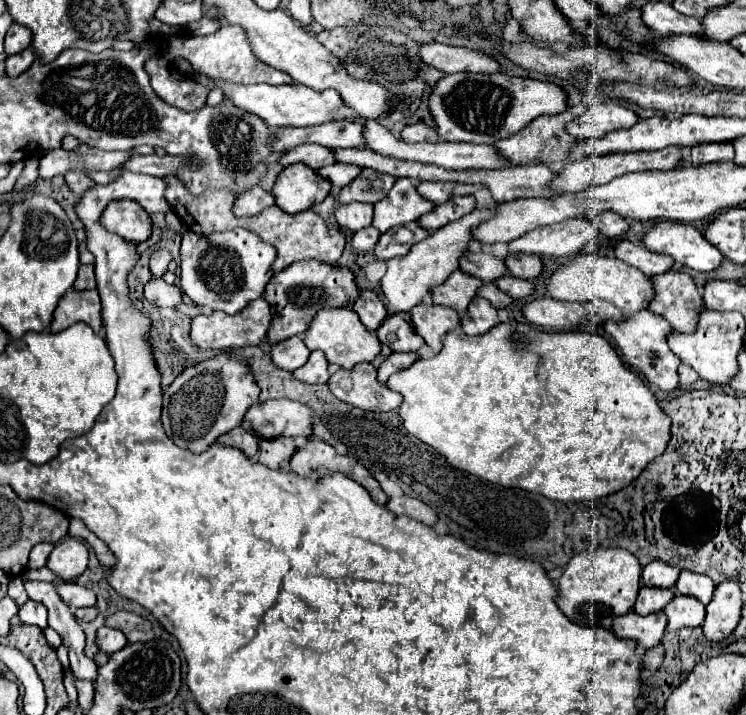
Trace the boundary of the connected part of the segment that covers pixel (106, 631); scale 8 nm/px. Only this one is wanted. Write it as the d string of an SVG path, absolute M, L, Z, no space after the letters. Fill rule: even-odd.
M103 626L99 632L97 632L97 644L99 644L99 650L107 652L107 654L113 654L117 650L121 650L125 644L127 644L127 638L121 630L115 630L115 628L107 628Z

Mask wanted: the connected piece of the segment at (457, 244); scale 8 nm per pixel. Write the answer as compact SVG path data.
M495 206L485 208L485 210L475 210L435 232L431 232L431 236L419 244L415 244L411 248L411 252L403 258L391 258L387 262L387 274L381 280L381 288L387 300L387 306L397 310L397 312L407 312L413 306L421 304L423 298L431 292L431 288L443 284L451 272L455 272L459 268L459 258L465 254L469 242L473 242L473 228L479 226L481 222L489 220L493 214L497 212Z

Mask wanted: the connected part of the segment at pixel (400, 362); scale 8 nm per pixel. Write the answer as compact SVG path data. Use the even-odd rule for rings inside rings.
M393 352L393 354L381 364L381 368L379 368L379 376L377 376L379 382L381 382L381 384L387 384L387 380L389 380L391 374L409 368L417 358L419 358L419 356L417 356L415 352Z

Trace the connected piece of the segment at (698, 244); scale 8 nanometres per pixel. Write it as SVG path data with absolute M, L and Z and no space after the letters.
M661 222L649 228L643 236L645 248L659 254L673 256L679 264L685 264L699 272L713 272L721 266L725 256L691 224Z

